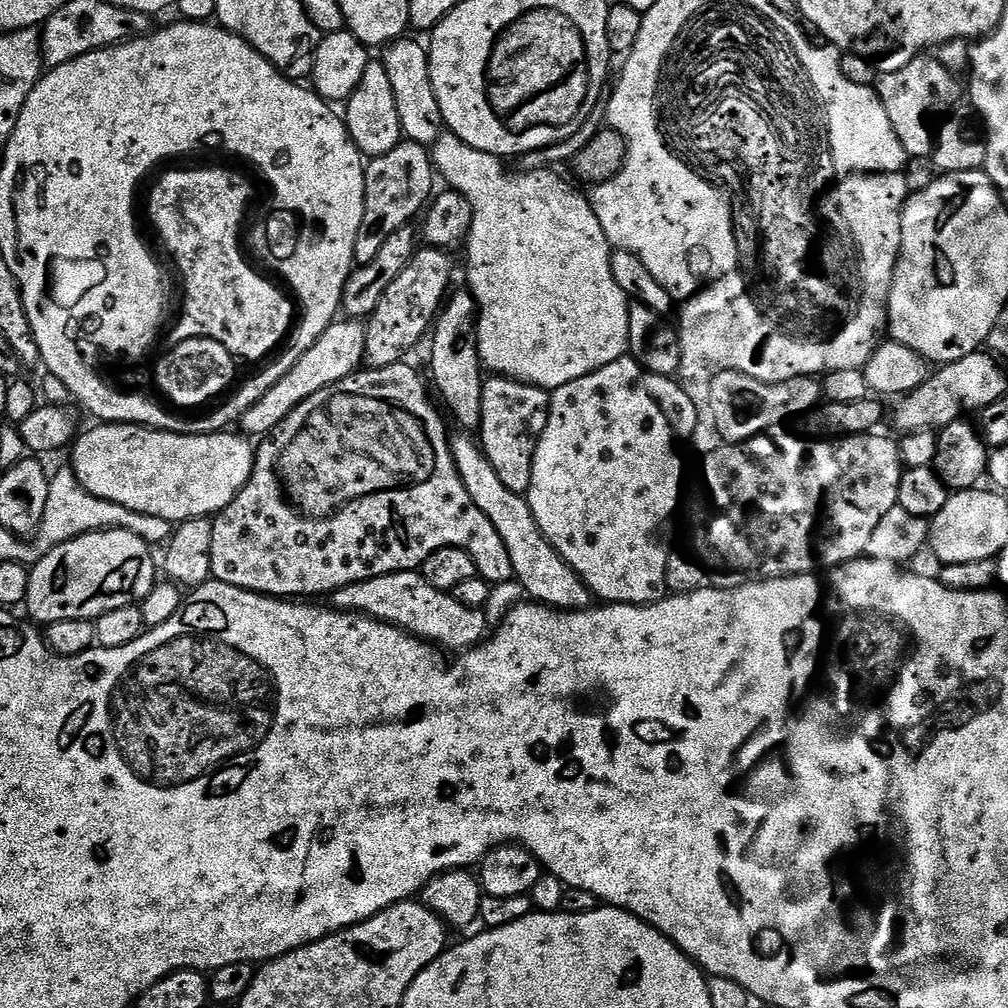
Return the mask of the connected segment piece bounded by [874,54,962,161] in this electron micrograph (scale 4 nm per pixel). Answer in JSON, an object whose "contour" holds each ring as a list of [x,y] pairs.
{"contour":[[[924,54],[912,60],[902,70],[885,72],[875,81],[874,87],[880,96],[882,106],[886,106],[886,118],[890,118],[890,126],[894,126],[894,134],[898,134],[898,142],[902,142],[905,157],[927,161],[934,147],[933,129],[928,129],[924,121],[927,112],[936,112],[945,104],[952,108],[962,96],[962,84],[953,73],[942,66],[931,55]]]}

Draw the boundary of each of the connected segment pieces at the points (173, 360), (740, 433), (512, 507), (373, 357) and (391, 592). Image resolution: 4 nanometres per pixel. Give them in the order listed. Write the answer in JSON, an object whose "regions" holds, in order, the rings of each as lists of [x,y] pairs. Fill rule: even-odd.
{"regions":[[[[194,338],[174,344],[156,364],[154,376],[155,387],[165,396],[194,404],[205,402],[209,405],[213,399],[228,389],[236,378],[236,366],[233,355],[212,338]]],[[[723,372],[710,381],[708,408],[718,431],[728,442],[749,440],[767,433],[775,424],[788,420],[791,416],[803,417],[822,400],[822,384],[811,376],[790,378],[777,384],[763,384],[741,372]]],[[[456,435],[451,437],[450,443],[454,466],[462,478],[462,486],[466,486],[466,494],[474,498],[474,506],[478,506],[478,510],[490,518],[494,530],[498,530],[498,538],[502,538],[502,546],[506,546],[506,554],[510,556],[513,577],[522,586],[525,597],[547,608],[558,608],[561,612],[581,612],[583,608],[593,607],[592,591],[538,530],[527,499],[521,493],[506,490],[506,486],[502,486],[483,448],[471,435]]],[[[424,246],[417,249],[406,267],[382,294],[365,325],[365,365],[382,369],[399,364],[422,338],[427,335],[449,291],[452,276],[451,256],[445,249]]],[[[419,571],[375,576],[366,582],[340,588],[331,593],[330,604],[333,609],[342,612],[354,612],[371,616],[384,624],[393,624],[401,632],[416,636],[437,649],[449,648],[452,654],[476,647],[485,639],[490,628],[490,621],[481,609],[466,606],[453,593],[434,590],[434,586],[430,586]]]]}

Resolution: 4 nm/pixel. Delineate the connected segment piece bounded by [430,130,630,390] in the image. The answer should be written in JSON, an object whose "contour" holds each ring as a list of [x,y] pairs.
{"contour":[[[445,130],[436,144],[431,145],[432,167],[445,180],[451,191],[462,194],[472,207],[472,225],[468,231],[466,247],[468,247],[468,284],[467,291],[476,300],[476,349],[480,355],[481,365],[489,373],[497,376],[509,376],[523,384],[533,384],[545,390],[555,390],[566,386],[566,382],[574,382],[602,366],[610,366],[610,362],[620,360],[629,355],[628,339],[630,338],[630,310],[627,294],[614,282],[612,269],[613,247],[608,243],[606,234],[602,234],[602,222],[598,222],[598,214],[594,214],[592,201],[587,195],[575,192],[556,170],[547,167],[536,171],[525,171],[518,176],[508,176],[504,170],[505,161],[494,154],[486,154],[482,150],[474,150],[462,138]]]}

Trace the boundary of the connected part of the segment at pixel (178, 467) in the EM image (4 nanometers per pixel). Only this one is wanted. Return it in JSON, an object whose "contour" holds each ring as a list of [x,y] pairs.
{"contour":[[[100,422],[95,426],[97,428],[89,432],[81,431],[70,448],[70,467],[80,479],[80,484],[98,498],[126,506],[126,510],[134,510],[138,514],[150,514],[154,518],[179,522],[199,516],[215,517],[244,489],[256,464],[253,441],[232,430],[189,436],[186,433],[161,432],[159,428],[149,428],[143,424]]]}

